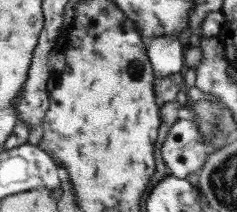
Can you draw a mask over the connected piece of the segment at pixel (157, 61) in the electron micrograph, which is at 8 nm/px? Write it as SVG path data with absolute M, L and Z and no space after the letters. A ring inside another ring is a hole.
M156 37L148 46L147 52L157 78L167 78L178 73L185 64L185 49L179 37Z

